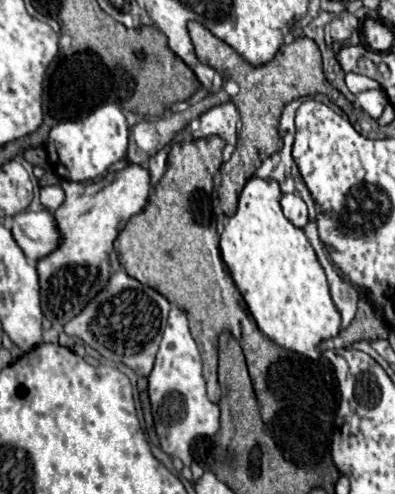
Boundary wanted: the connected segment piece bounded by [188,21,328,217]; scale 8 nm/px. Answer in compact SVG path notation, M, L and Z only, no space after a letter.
M190 21L188 31L190 31L198 59L202 63L210 65L212 69L216 69L224 81L232 79L240 85L240 93L236 97L232 97L232 103L236 105L236 109L240 113L242 126L232 157L229 161L224 162L220 169L220 187L218 187L220 207L230 217L236 213L238 195L240 195L244 183L256 173L256 169L265 158L282 149L283 142L279 136L278 125L282 109L286 105L284 93L288 93L288 101L294 101L294 99L304 97L304 95L326 93L328 81L322 75L320 49L308 37L298 37L290 45L282 45L270 63L260 65L260 67L252 67L228 43L224 43L214 33L210 33L202 23Z

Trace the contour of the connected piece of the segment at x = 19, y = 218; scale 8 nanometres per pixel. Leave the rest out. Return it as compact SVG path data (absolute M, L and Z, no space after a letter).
M48 209L16 213L12 235L30 263L38 263L56 251L62 243L62 233L56 227L56 219Z

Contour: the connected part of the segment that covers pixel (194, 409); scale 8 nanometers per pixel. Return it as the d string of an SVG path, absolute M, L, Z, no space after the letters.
M172 307L160 351L156 355L154 369L148 377L148 393L152 403L152 415L156 423L156 435L164 453L180 457L186 467L190 467L190 441L200 435L214 435L220 429L220 411L206 395L206 381L202 377L202 359L198 347L188 331L188 319L178 309Z

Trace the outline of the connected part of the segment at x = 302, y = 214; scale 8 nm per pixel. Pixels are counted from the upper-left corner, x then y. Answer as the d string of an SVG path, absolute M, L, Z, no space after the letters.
M288 193L288 195L282 195L282 211L286 215L286 219L294 225L294 227L304 227L308 223L308 209L306 209L306 203L294 195L294 193Z

